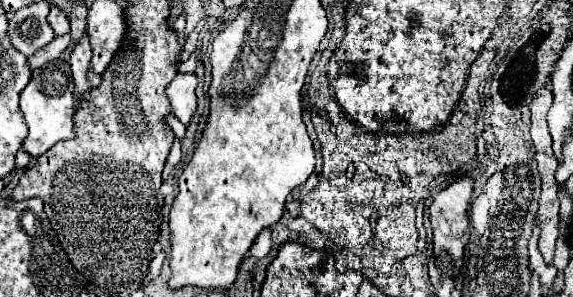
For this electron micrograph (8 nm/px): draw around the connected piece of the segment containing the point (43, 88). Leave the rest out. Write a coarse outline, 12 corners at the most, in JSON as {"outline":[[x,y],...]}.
{"outline":[[68,62],[32,72],[20,94],[22,148],[44,154],[74,138]]}

